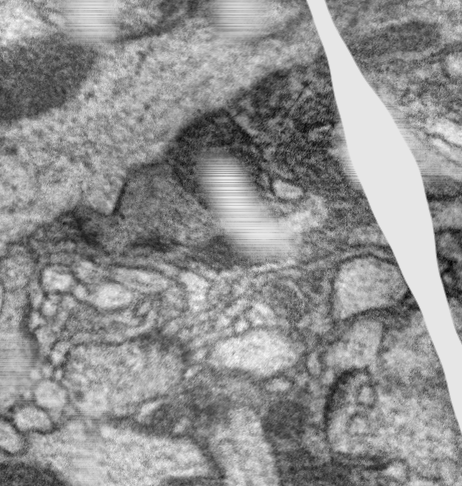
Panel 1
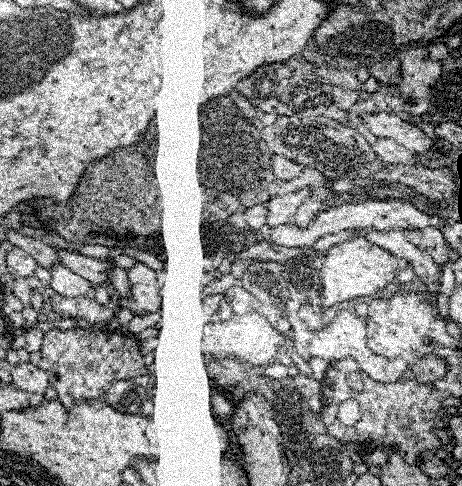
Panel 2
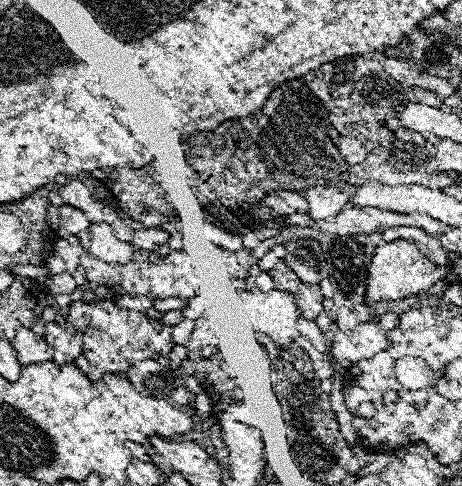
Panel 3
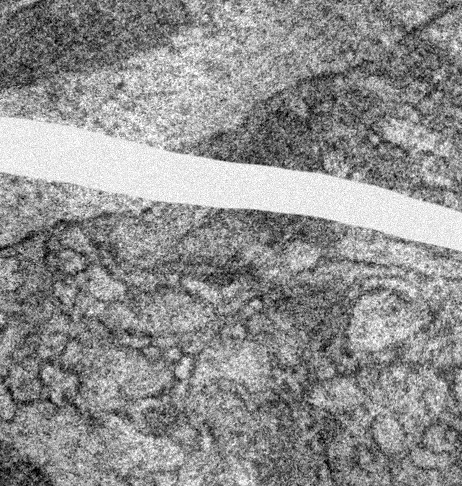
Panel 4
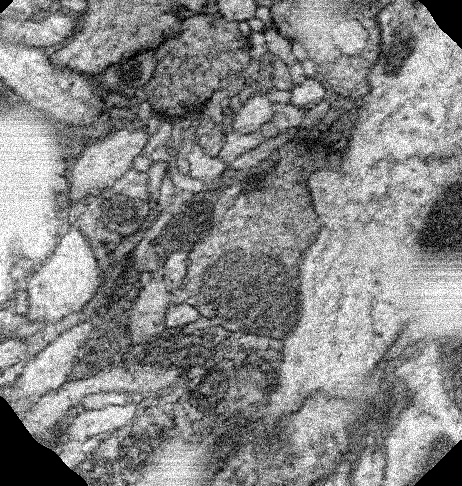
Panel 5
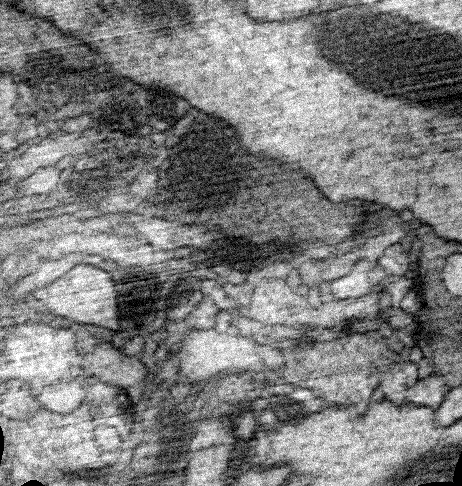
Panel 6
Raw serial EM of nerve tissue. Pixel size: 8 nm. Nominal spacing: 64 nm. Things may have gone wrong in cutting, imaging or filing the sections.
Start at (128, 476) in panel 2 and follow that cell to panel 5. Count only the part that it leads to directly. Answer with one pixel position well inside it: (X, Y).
(74, 4)

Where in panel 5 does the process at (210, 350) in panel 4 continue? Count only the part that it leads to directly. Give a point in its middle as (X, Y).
(98, 165)

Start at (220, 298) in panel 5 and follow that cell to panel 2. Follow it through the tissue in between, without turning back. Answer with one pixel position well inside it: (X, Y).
(218, 166)

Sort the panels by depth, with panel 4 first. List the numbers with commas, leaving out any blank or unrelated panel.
4, 3, 6, 2, 1, 5

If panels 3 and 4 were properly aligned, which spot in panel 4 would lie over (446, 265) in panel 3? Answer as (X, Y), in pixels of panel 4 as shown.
(427, 314)

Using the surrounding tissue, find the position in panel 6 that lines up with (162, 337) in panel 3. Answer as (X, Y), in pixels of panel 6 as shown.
(294, 365)

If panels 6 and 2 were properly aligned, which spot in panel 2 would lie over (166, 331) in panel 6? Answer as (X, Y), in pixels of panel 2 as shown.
(281, 311)

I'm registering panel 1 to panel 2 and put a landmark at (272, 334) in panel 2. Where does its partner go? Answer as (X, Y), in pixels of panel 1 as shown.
(283, 347)

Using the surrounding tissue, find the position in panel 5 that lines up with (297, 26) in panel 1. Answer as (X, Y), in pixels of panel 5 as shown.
(286, 432)

